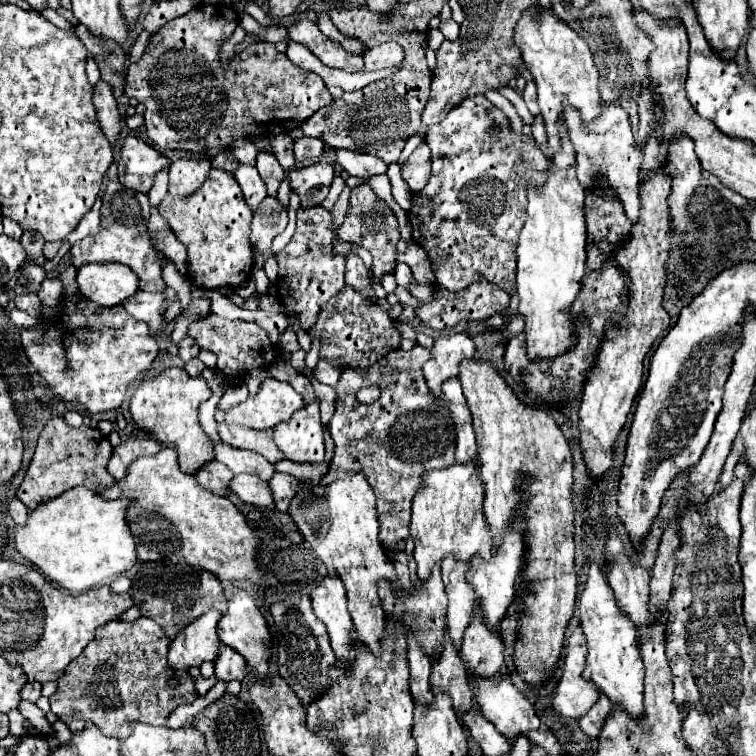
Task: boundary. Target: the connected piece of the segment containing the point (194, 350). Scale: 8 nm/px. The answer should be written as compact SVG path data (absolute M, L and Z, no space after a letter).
M185 337L185 339L179 343L179 357L185 362L197 357L199 351L201 351L201 347L195 343L193 337Z

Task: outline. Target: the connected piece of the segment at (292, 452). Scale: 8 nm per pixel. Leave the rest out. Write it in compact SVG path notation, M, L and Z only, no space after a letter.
M319 401L305 405L293 417L275 429L275 443L289 461L321 463L323 461L323 431L319 419Z

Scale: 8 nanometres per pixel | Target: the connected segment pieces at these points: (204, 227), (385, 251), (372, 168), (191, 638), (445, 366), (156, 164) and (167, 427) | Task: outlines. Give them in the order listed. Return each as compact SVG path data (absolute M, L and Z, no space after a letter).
M211 169L201 189L189 197L171 197L167 193L159 205L159 213L187 247L189 279L193 285L201 289L225 289L241 285L251 277L253 249L249 243L249 223L253 213L231 173Z
M359 185L351 191L349 199L349 211L345 217L345 223L339 227L339 237L347 243L355 243L363 249L367 249L373 255L373 275L379 277L383 273L389 273L395 269L395 259L397 259L397 241L401 239L399 229L397 229L397 219L391 213L391 209L375 197L375 193L369 189L369 185Z
M337 149L337 163L349 173L357 177L369 177L369 175L379 175L387 171L387 165L373 155L367 153L357 153L357 151L345 151Z
M211 609L199 619L181 629L169 645L169 667L189 669L199 667L203 661L215 661L219 653L217 621L221 613Z
M467 333L437 337L431 349L431 359L423 365L423 373L429 389L435 395L439 395L441 383L449 377L457 377L459 363L467 357L473 357L473 353L475 353L475 343Z
M125 135L119 149L119 181L133 191L147 193L153 183L153 175L169 165L169 159L157 149L149 147L135 135Z
M165 369L155 379L141 383L131 399L129 411L139 429L151 431L159 439L159 443L175 445L181 461L181 469L185 473L195 473L203 463L213 459L213 445L211 439L199 425L197 407L201 401L211 397L211 389L207 387L201 375L191 377L183 369Z

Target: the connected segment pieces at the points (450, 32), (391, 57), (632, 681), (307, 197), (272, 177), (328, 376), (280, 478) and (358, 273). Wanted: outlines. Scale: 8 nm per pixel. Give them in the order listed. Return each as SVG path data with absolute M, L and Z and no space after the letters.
M449 19L449 21L441 23L441 25L439 25L439 29L441 29L441 33L445 35L445 39L447 39L447 41L455 41L455 37L459 35L459 25L457 25L453 19Z
M393 41L381 43L373 49L369 49L369 53L365 53L363 59L365 59L363 71L389 69L389 67L397 67L403 61L403 49L401 49L401 45L397 45Z
M591 563L591 569L589 569L589 577L585 581L585 589L581 593L581 599L579 599L579 621L581 621L581 629L587 637L587 657L585 657L585 677L591 679L599 691L603 691L607 697L601 697L599 693L599 699L597 699L597 705L593 705L589 709L589 713L585 713L585 717L579 719L579 725L581 729L589 735L589 737L597 737L603 723L605 723L605 717L607 713L611 711L611 703L623 707L631 717L641 717L641 711L643 711L643 661L641 661L641 653L639 653L639 647L637 647L637 629L633 625L633 621L627 617L627 613L617 605L617 599L615 599L615 593L611 589L611 585L605 581L605 575L601 573L599 565L597 563Z
M317 161L307 167L295 167L289 173L289 181L291 189L299 193L303 207L321 205L333 181L333 165L327 161Z
M261 151L261 153L257 155L255 167L257 167L263 183L267 185L267 193L275 197L275 195L277 195L277 189L279 189L279 183L283 181L283 167L279 165L277 157L271 155L271 153Z
M319 359L317 367L313 369L313 375L315 375L321 383L331 385L331 387L335 387L335 385L337 385L337 381L339 381L339 375L341 375L341 373L343 373L343 369L341 369L337 363L327 361L327 359Z
M275 473L271 479L269 479L269 489L271 489L271 495L275 499L275 507L279 511L287 511L287 505L291 501L291 497L295 495L295 477L291 475L285 475L285 473Z
M351 245L351 249L343 255L343 257L345 257L345 265L347 265L347 269L345 269L345 283L351 285L351 287L355 287L355 289L357 289L359 293L363 293L371 303L375 303L375 301L377 301L377 295L375 295L373 289L371 289L369 273L367 273L363 261L357 257L355 249L357 249L357 247Z

